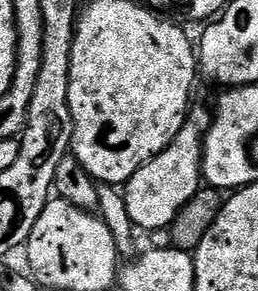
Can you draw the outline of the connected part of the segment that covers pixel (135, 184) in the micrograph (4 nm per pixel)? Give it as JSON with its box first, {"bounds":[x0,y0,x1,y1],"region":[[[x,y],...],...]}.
{"bounds":[125,104,213,232],"region":[[[198,104],[187,111],[187,119],[177,136],[159,155],[149,160],[125,184],[127,212],[135,227],[148,232],[170,227],[177,212],[201,189],[203,173],[203,140],[211,126],[213,114]]]}

